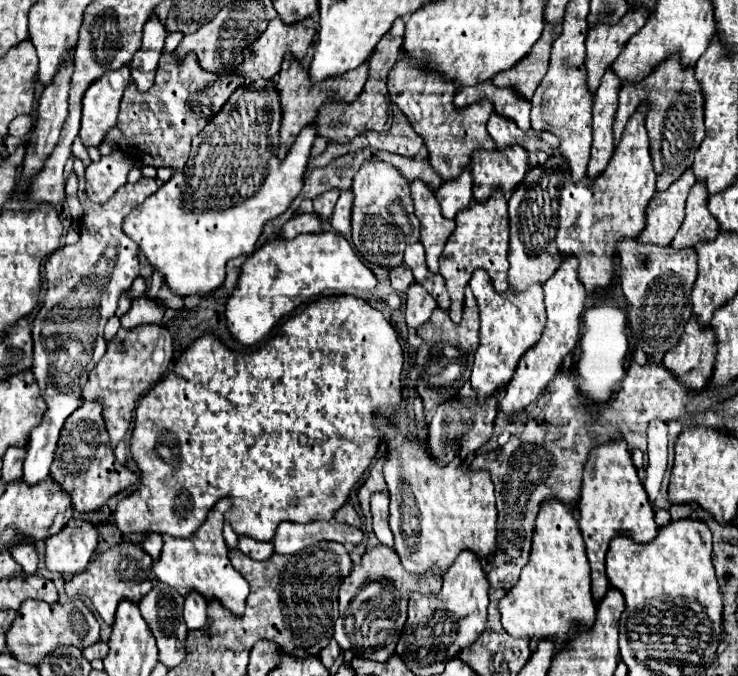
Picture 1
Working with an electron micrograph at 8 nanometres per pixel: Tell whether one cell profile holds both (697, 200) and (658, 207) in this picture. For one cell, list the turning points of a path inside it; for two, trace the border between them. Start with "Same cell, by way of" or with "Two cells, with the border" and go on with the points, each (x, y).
Two cells, with the border (671, 244), (672, 239), (676, 236), (684, 220), (685, 204), (688, 195), (698, 181)

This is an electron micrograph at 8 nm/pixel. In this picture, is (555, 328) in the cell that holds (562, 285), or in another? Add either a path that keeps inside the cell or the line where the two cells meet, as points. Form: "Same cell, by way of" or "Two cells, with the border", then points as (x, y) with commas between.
Same cell, by way of (559, 331)

